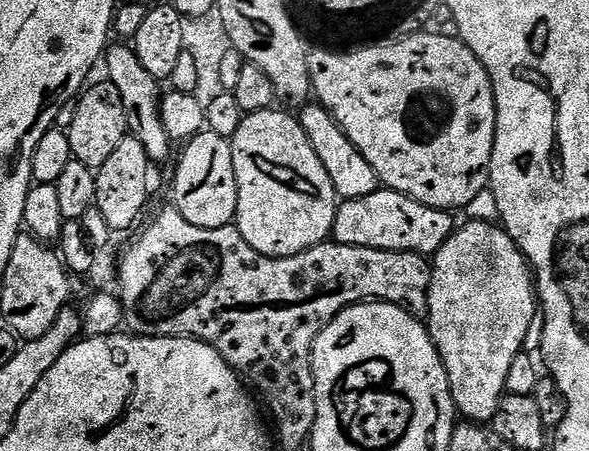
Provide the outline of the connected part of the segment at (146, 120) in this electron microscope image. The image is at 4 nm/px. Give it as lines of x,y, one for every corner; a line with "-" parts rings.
125,44
110,45
103,55
103,67
107,73
107,81
115,84
119,91
119,97
123,100
123,112
127,112
127,124
129,125
129,134
139,144
143,144
147,151
150,163
165,162
169,158
169,146
171,140
167,136
167,128
163,128
161,119
161,99
163,90
160,90
159,79
151,76
143,64
139,64
139,56

